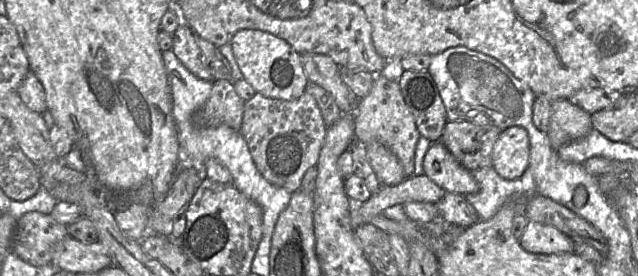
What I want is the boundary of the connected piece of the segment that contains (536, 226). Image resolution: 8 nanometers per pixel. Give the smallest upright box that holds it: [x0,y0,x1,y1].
[519,221,574,255]

